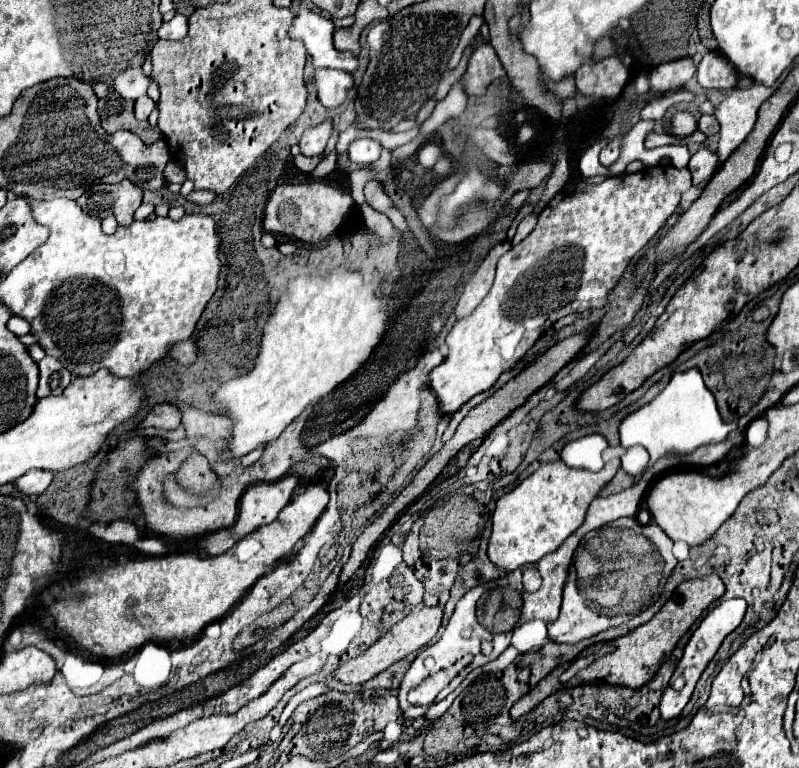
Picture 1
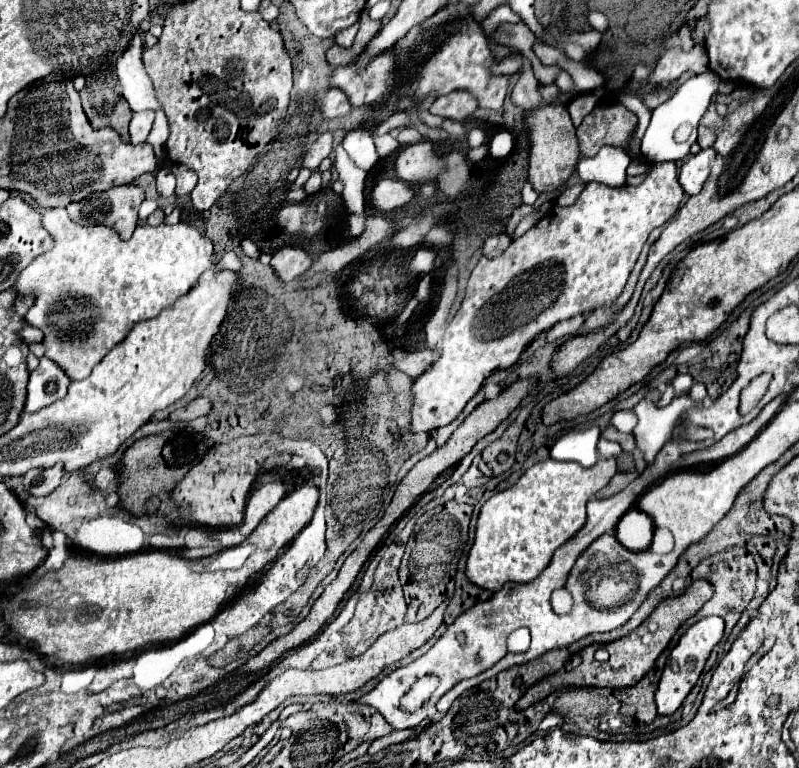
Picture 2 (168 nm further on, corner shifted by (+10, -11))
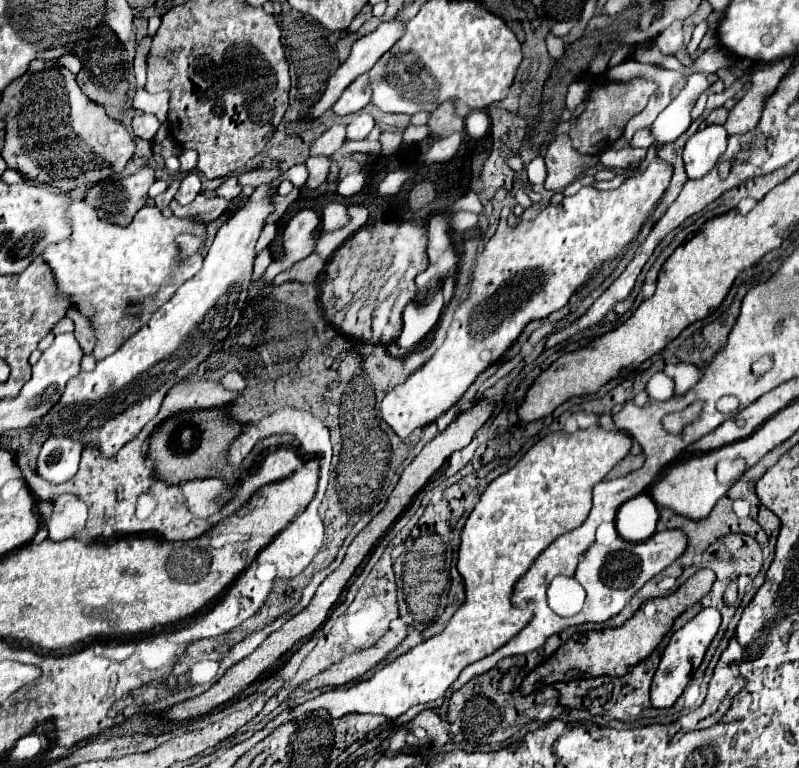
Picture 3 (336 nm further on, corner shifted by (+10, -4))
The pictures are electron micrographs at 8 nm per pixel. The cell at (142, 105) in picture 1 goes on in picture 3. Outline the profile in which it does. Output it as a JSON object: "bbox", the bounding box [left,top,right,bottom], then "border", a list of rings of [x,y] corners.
{"bbox":[132,113,160,141],"border":[[[144,113],[144,115],[136,115],[134,121],[132,121],[132,129],[134,129],[134,135],[140,137],[140,139],[146,139],[146,141],[152,141],[156,131],[160,127],[160,121],[150,115],[150,113]]]}

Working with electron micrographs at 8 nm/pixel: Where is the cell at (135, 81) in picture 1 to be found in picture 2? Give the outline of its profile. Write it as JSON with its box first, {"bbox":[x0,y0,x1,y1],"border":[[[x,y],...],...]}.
{"bbox":[116,34,160,112],"border":[[[140,34],[132,38],[128,50],[118,58],[116,78],[122,84],[122,96],[130,104],[132,112],[158,110],[160,104],[154,98],[154,88],[142,66],[142,40]]]}

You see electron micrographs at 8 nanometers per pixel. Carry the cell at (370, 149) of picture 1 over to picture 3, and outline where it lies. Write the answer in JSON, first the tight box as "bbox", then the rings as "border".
{"bbox":[348,113,374,141],"border":[[[358,113],[354,121],[348,125],[348,139],[352,141],[362,141],[374,127],[374,117],[368,113]]]}

